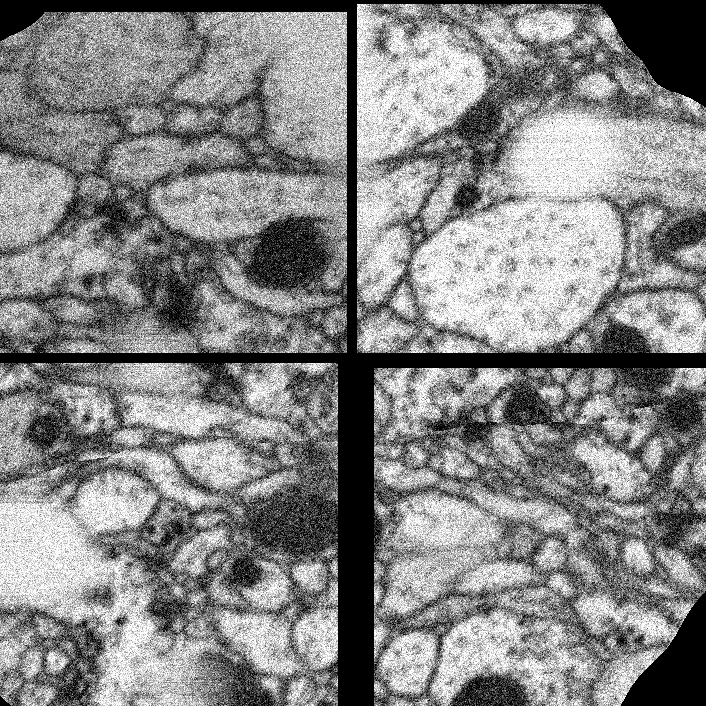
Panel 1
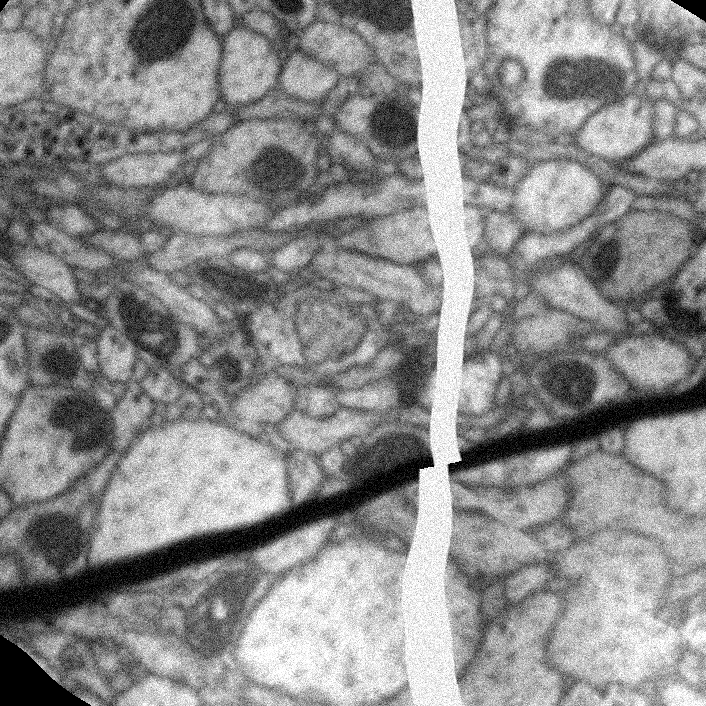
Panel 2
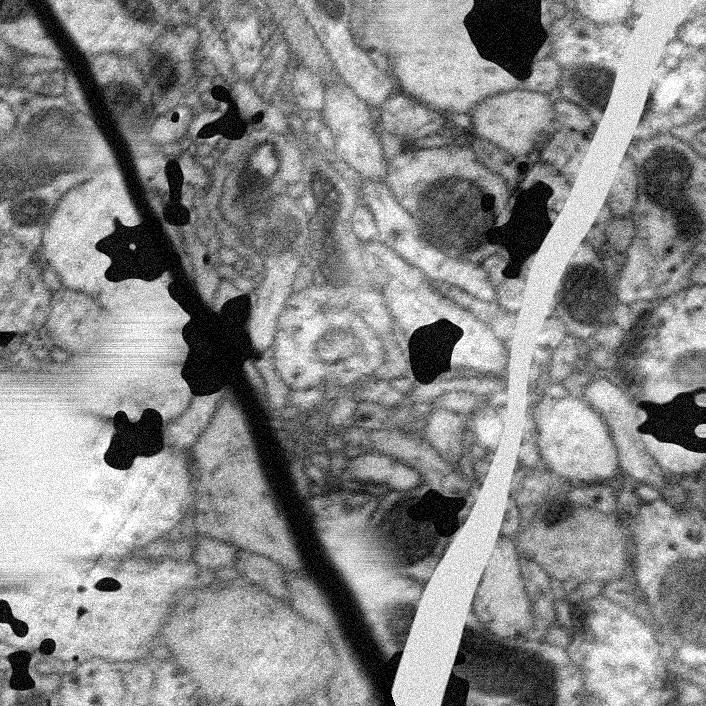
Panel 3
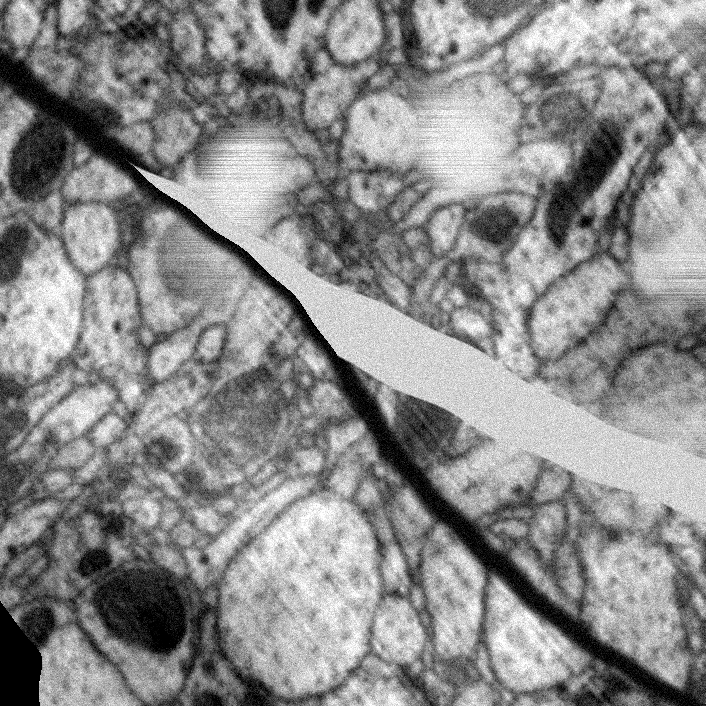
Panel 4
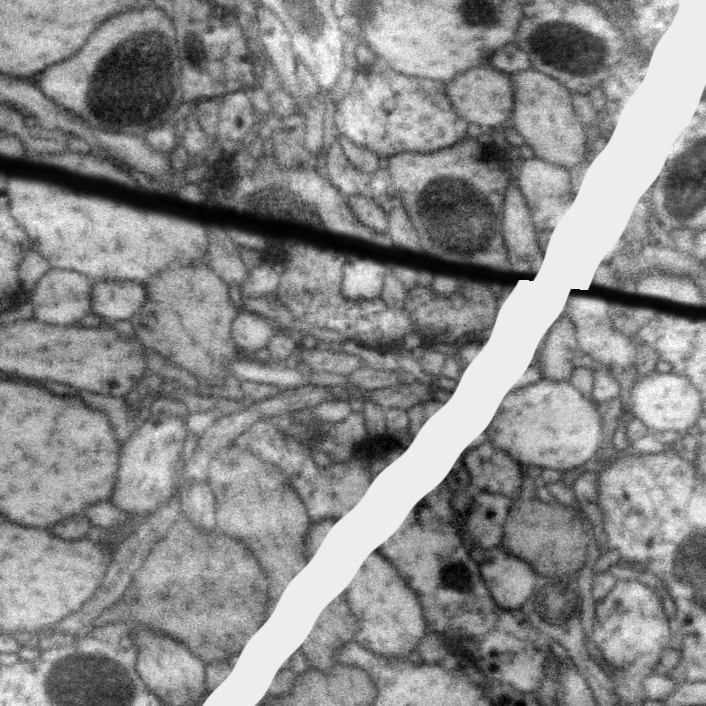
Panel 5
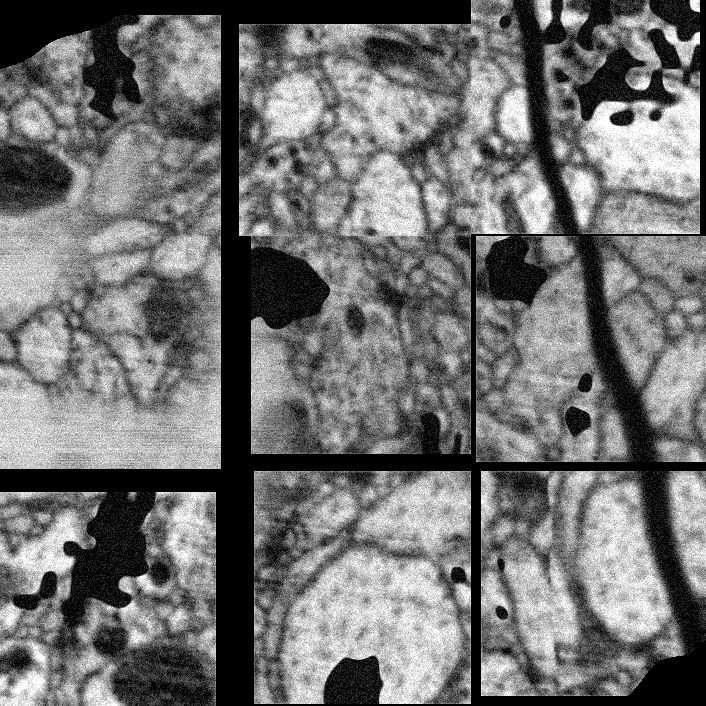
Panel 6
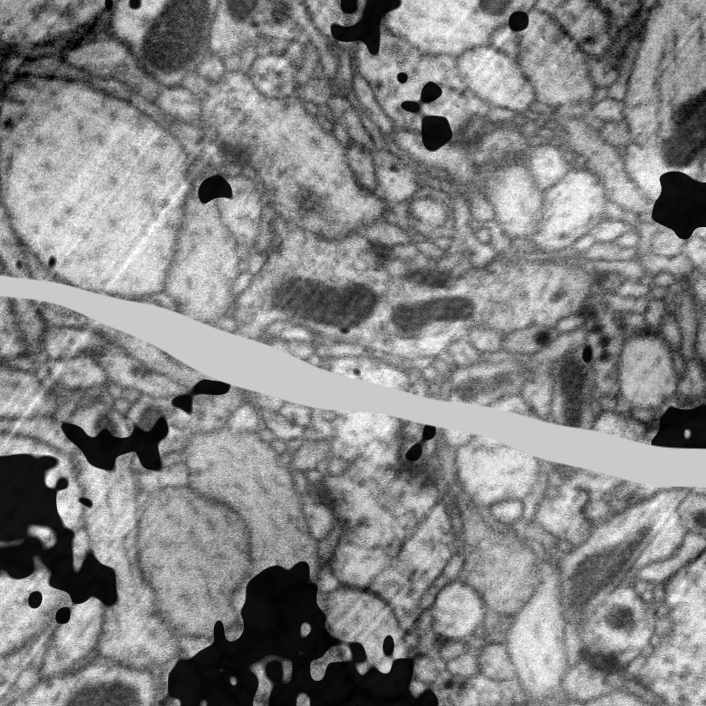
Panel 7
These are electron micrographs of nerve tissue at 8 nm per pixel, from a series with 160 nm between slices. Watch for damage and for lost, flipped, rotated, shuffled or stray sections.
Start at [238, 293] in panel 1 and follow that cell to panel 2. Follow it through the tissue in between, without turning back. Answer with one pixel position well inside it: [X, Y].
[303, 434]

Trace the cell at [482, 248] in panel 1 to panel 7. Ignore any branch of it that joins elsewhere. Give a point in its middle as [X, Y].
[102, 196]

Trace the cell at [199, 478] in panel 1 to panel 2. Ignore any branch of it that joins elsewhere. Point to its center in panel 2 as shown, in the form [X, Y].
[417, 234]

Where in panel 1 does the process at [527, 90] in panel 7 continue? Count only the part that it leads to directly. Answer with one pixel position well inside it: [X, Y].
[404, 667]

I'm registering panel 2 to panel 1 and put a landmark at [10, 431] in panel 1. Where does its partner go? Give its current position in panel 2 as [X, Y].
[656, 239]

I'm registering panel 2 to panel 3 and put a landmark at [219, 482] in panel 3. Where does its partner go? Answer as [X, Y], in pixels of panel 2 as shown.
[402, 542]

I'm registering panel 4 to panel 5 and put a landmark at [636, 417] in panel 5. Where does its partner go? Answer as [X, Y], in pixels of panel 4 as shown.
[367, 74]

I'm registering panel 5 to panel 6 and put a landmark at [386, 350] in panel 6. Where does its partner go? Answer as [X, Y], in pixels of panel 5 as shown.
[343, 317]

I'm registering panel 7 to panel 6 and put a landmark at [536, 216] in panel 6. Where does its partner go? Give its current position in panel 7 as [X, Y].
[378, 568]

